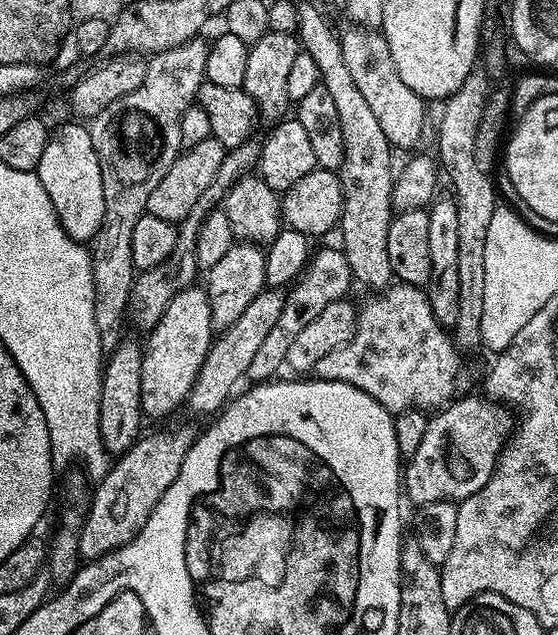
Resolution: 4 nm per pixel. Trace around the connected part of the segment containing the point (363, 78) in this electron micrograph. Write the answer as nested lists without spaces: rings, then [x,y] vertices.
[[[351,25],[348,28],[347,32],[339,35],[339,45],[345,65],[353,77],[353,85],[357,85],[369,109],[373,109],[373,117],[377,117],[377,125],[381,125],[381,133],[385,133],[392,148],[413,146],[423,131],[425,100],[413,93],[405,81],[401,81],[401,73],[397,73],[397,65],[393,65],[393,53],[389,53],[389,45],[383,34],[363,25]]]

